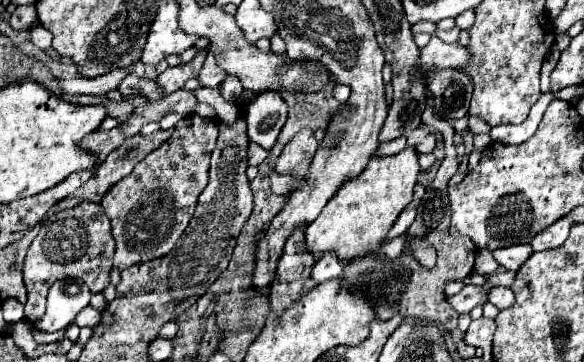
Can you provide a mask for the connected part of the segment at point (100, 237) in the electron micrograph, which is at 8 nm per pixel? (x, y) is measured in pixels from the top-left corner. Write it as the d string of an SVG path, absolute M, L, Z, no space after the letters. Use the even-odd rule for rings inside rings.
M83 202L75 208L67 208L53 214L41 226L25 258L25 270L23 270L23 280L27 288L25 320L35 324L39 322L39 318L43 318L47 292L59 278L81 278L85 280L91 292L101 292L103 288L107 288L111 282L109 272L113 252L115 252L115 240L111 236L111 224L99 204Z

